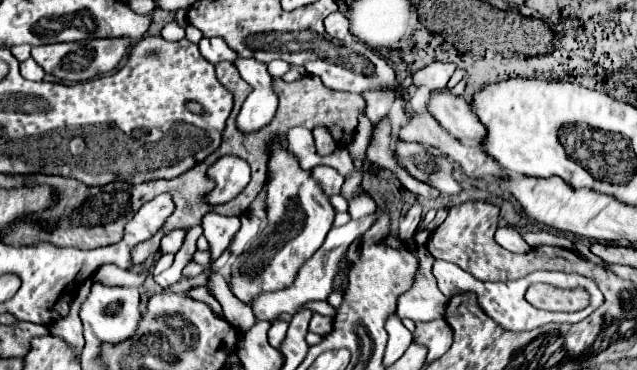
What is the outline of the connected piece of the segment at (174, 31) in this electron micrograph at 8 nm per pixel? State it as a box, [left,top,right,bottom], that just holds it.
[162,22,184,40]

